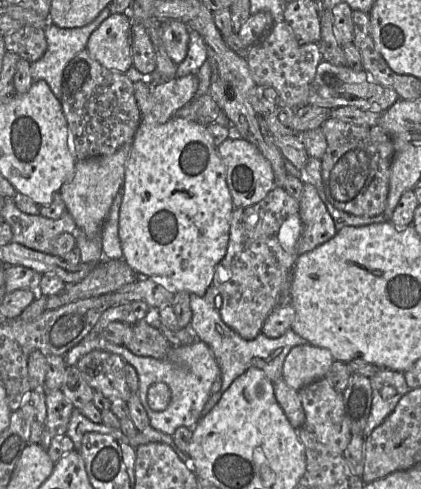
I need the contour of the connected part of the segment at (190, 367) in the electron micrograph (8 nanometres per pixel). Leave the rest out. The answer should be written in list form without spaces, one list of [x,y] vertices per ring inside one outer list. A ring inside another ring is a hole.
[[[102,337],[95,339],[83,338],[78,344],[71,348],[64,356],[67,366],[76,365],[78,360],[93,350],[108,351],[120,355],[126,363],[130,363],[136,370],[139,379],[137,395],[145,408],[150,420],[150,425],[167,435],[172,436],[180,426],[193,428],[202,417],[202,411],[211,395],[211,387],[215,379],[221,376],[219,364],[209,346],[203,341],[196,339],[189,345],[174,347],[165,359],[138,356],[133,354],[124,345],[113,344]],[[157,382],[163,382],[171,390],[169,405],[162,411],[153,410],[147,400],[149,387]]]

